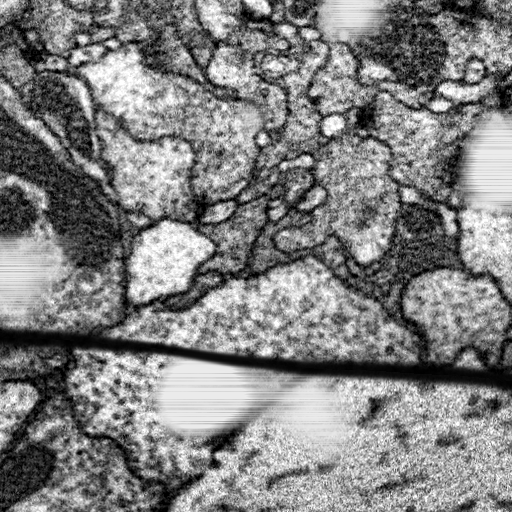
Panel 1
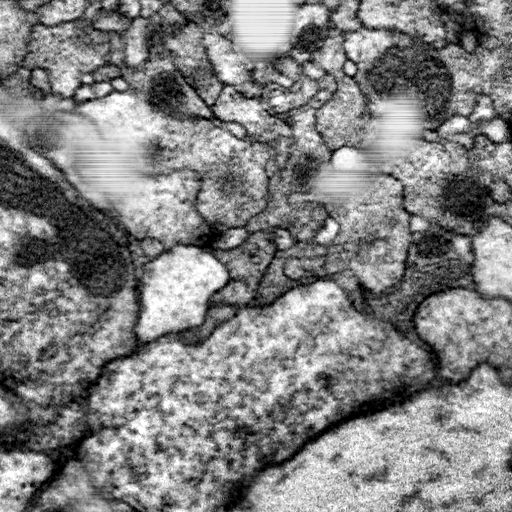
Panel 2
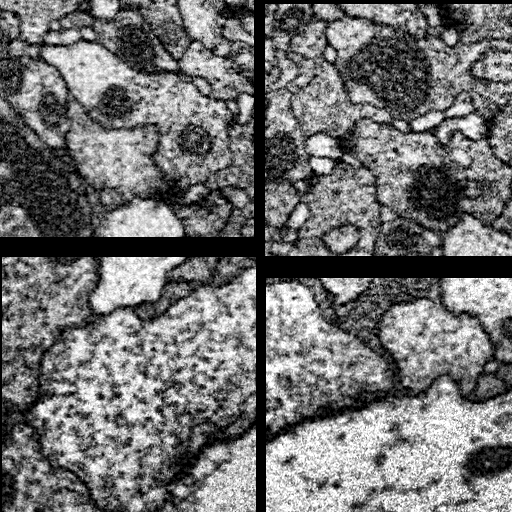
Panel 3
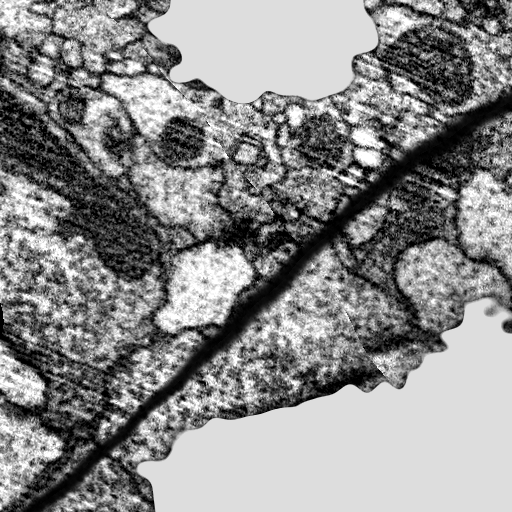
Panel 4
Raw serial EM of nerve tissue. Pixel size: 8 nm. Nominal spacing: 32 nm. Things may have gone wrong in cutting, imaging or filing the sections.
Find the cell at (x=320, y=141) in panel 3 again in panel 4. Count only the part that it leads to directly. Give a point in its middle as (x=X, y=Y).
(x=362, y=137)

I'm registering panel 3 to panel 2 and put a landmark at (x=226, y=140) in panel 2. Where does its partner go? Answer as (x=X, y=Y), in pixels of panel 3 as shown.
(x=190, y=95)

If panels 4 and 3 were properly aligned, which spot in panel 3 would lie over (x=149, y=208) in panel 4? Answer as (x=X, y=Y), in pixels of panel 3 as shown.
(x=82, y=173)

